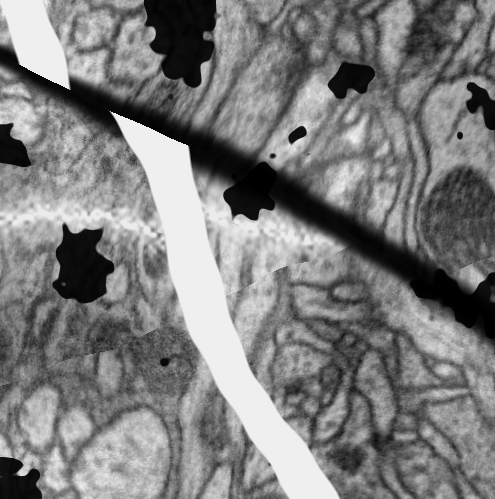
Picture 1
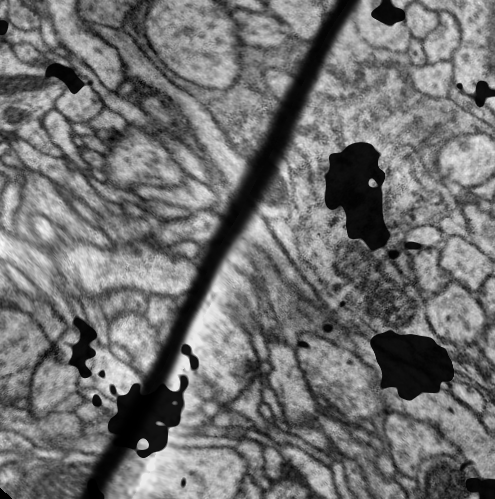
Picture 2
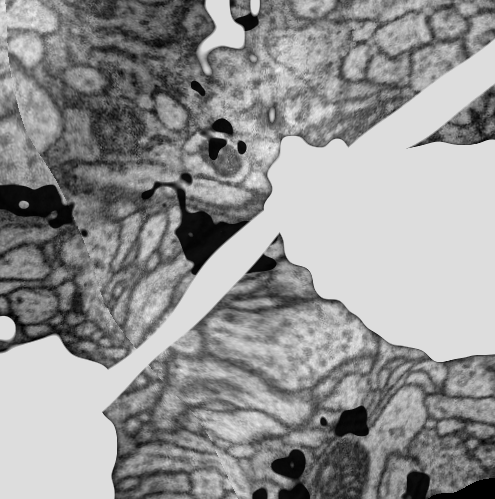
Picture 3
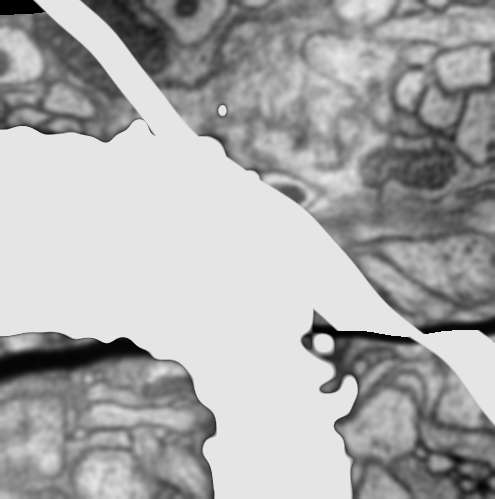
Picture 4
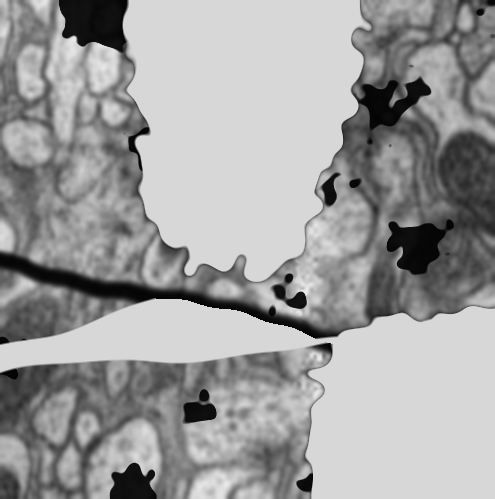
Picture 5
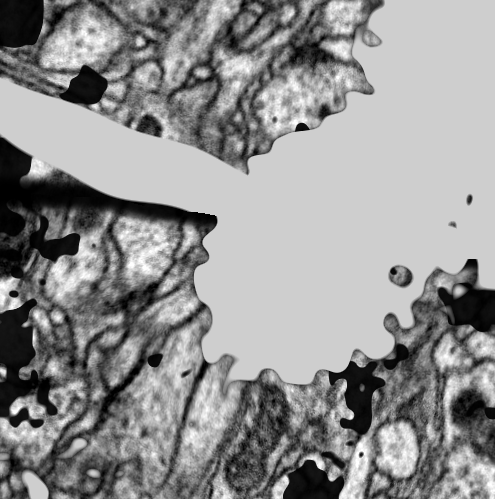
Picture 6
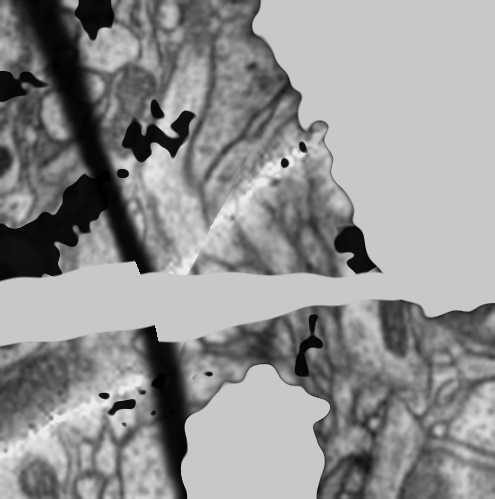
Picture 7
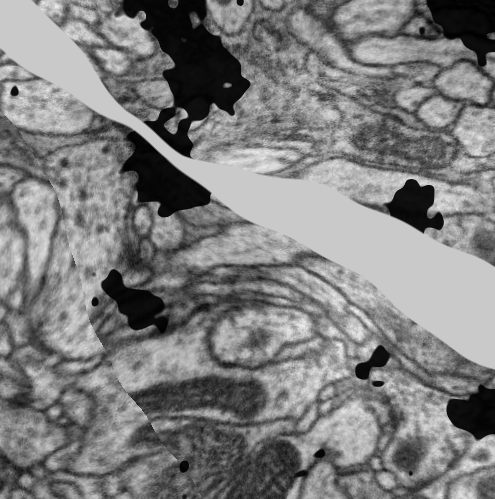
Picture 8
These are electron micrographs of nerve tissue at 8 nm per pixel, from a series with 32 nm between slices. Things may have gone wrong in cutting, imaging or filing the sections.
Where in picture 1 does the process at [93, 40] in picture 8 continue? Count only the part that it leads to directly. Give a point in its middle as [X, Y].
[55, 470]

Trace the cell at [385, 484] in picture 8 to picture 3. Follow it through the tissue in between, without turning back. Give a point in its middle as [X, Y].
[445, 427]

